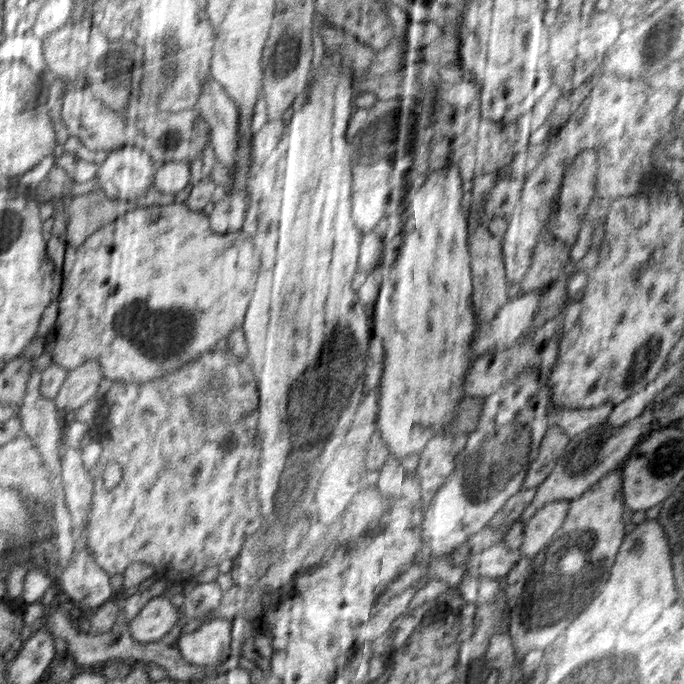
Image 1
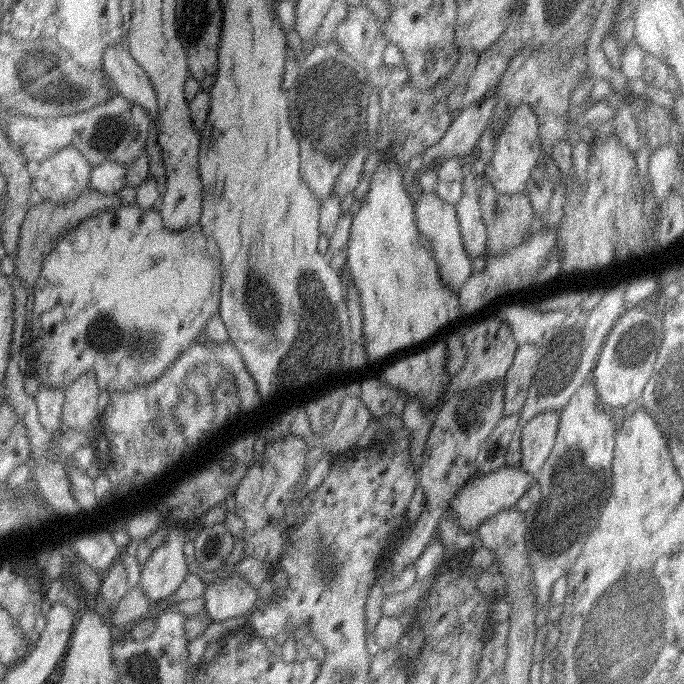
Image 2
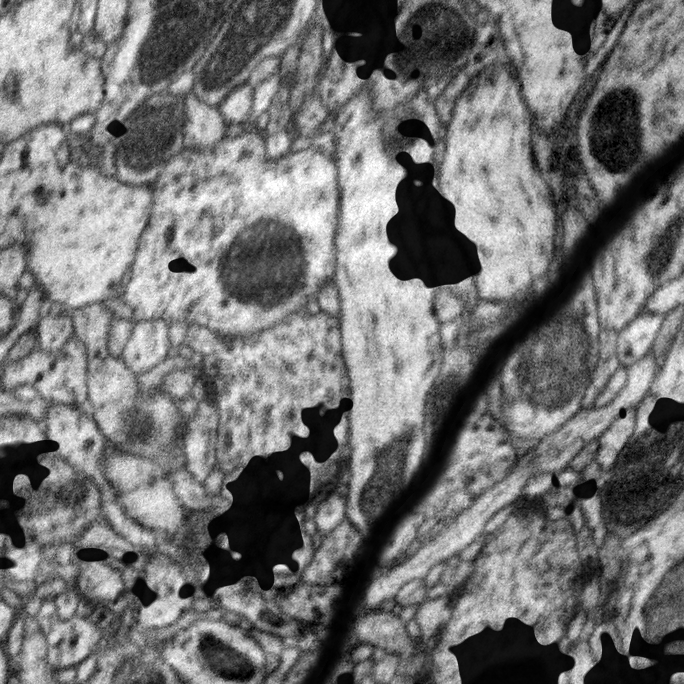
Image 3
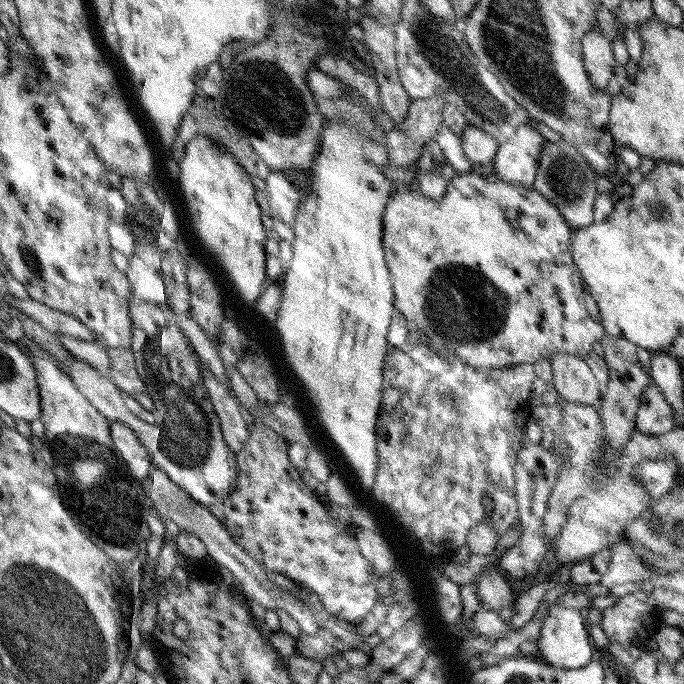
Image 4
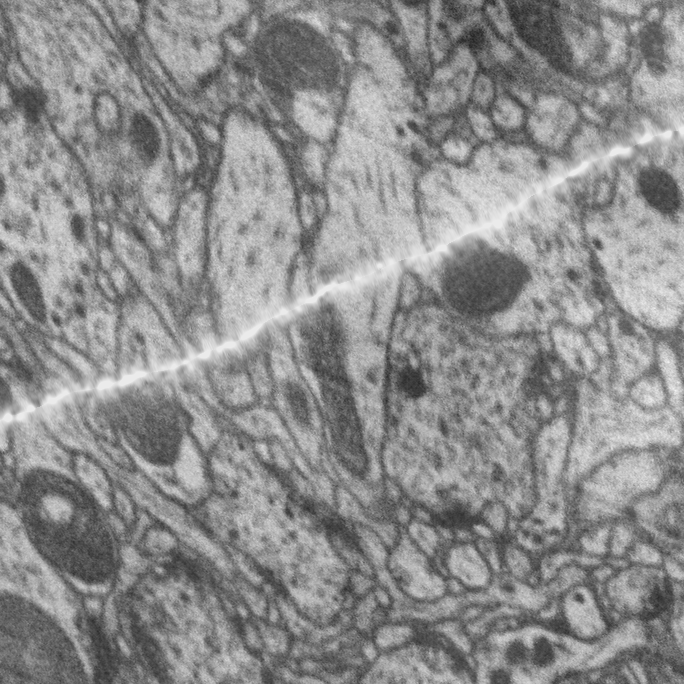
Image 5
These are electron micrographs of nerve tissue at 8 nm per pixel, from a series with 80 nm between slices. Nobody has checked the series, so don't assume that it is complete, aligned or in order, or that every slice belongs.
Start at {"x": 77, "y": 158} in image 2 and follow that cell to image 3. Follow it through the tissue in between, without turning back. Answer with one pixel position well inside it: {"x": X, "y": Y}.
{"x": 204, "y": 127}

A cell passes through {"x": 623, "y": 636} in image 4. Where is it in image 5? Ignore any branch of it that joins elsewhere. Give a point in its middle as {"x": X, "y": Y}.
{"x": 642, "y": 590}

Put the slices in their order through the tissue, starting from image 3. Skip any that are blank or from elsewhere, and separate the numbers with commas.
3, 4, 5, 1, 2

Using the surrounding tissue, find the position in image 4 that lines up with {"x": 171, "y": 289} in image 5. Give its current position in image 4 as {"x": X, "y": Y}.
{"x": 184, "y": 301}

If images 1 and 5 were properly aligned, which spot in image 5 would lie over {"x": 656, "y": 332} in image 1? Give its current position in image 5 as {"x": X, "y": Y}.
{"x": 17, "y": 265}

